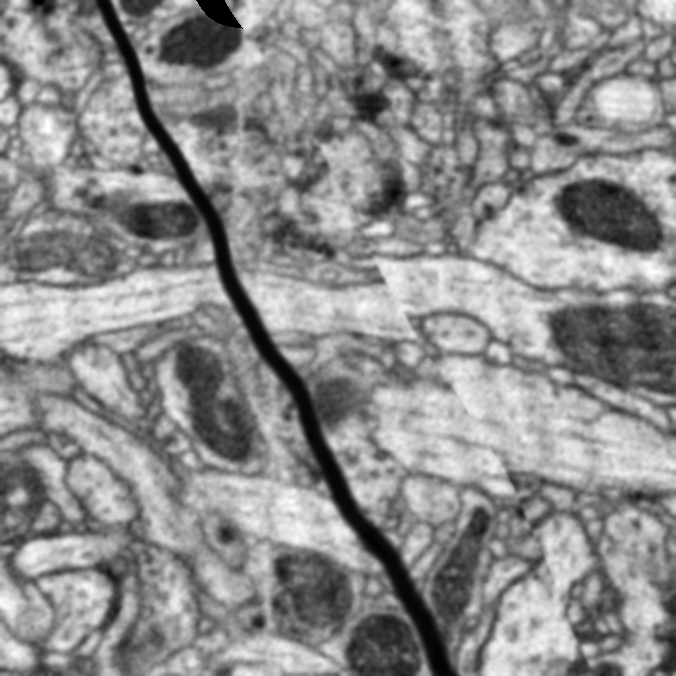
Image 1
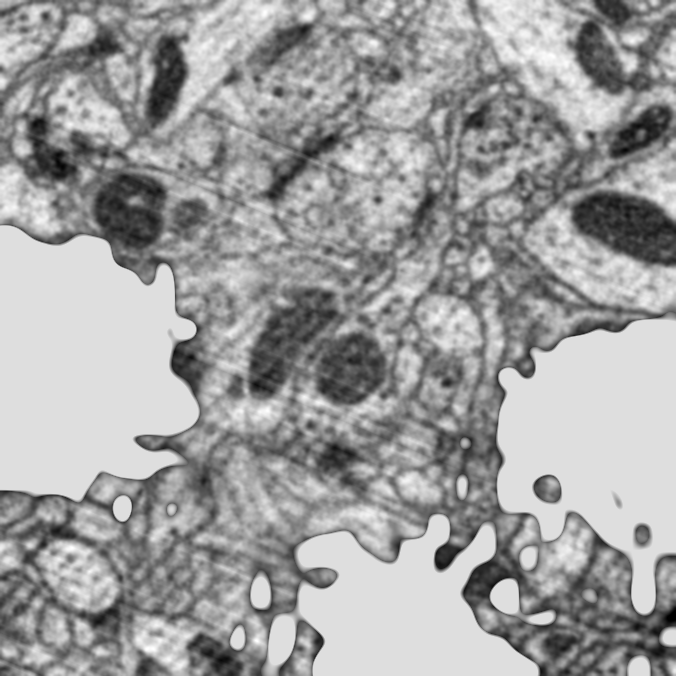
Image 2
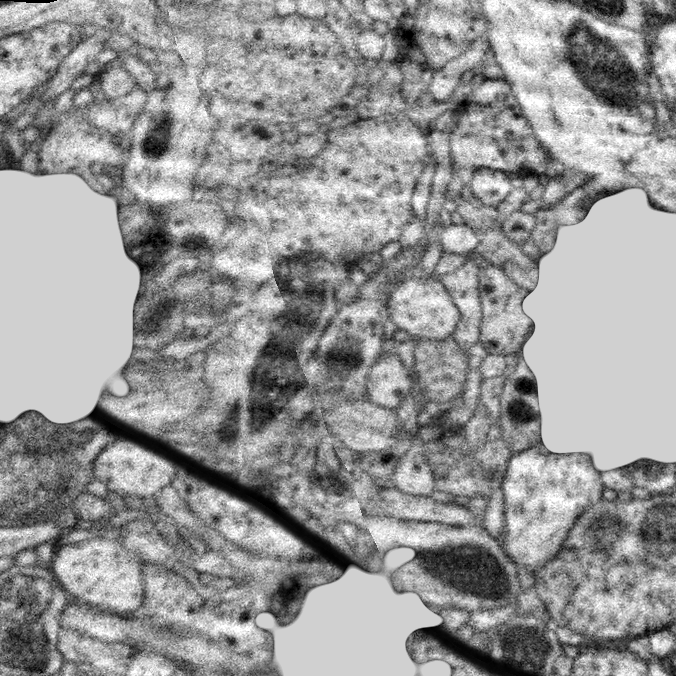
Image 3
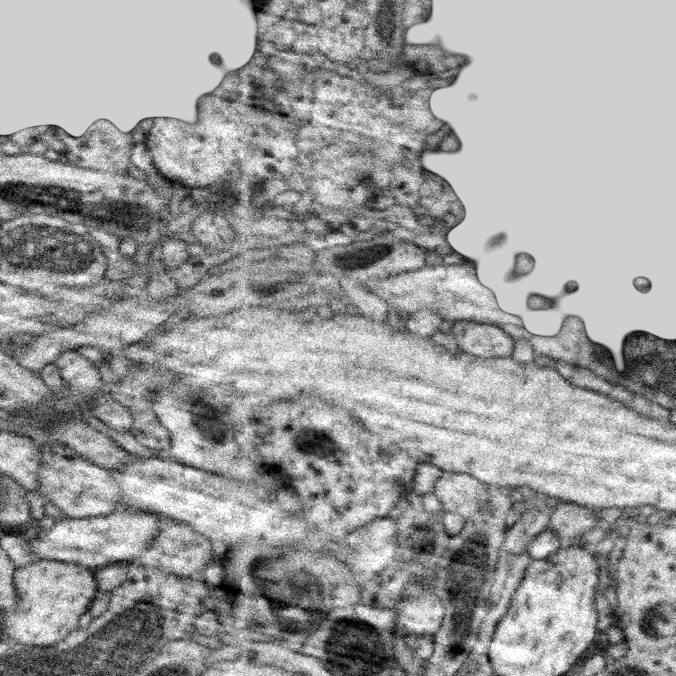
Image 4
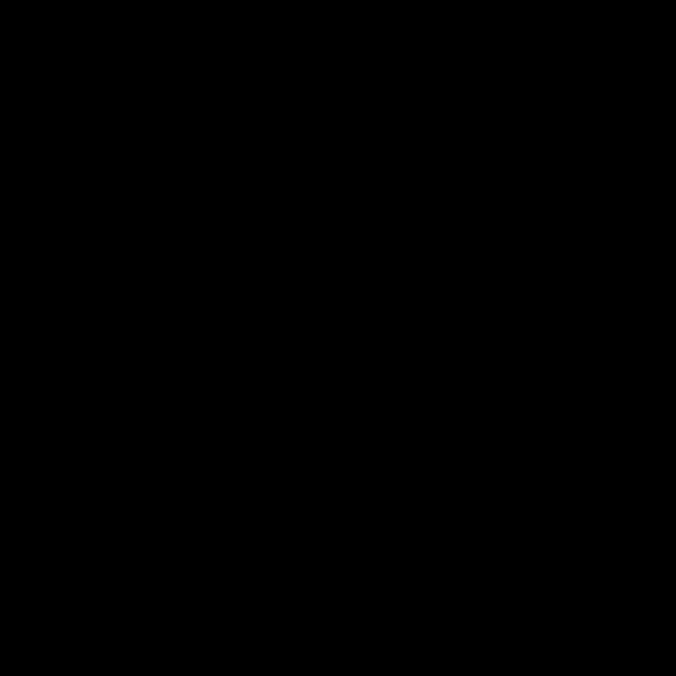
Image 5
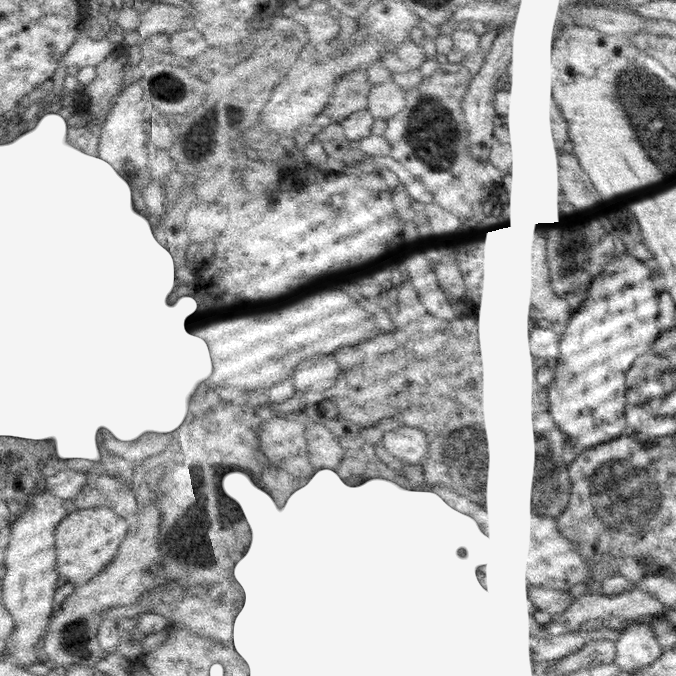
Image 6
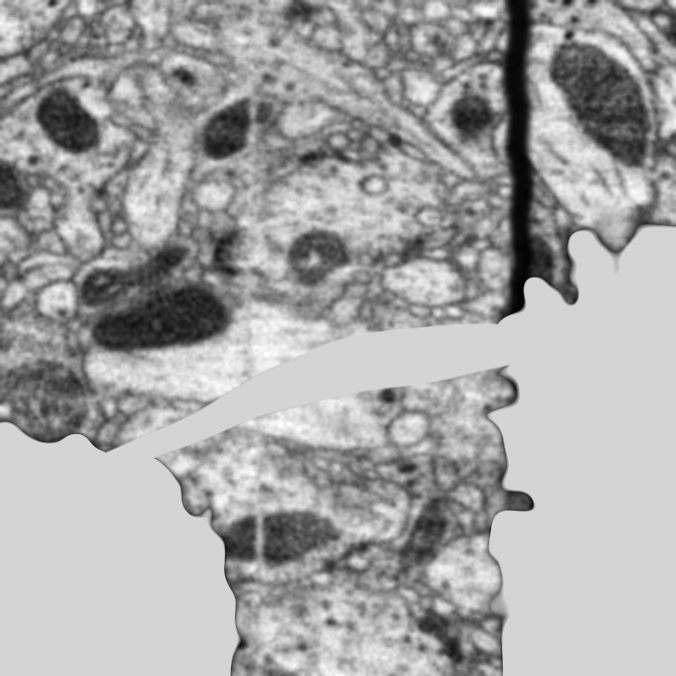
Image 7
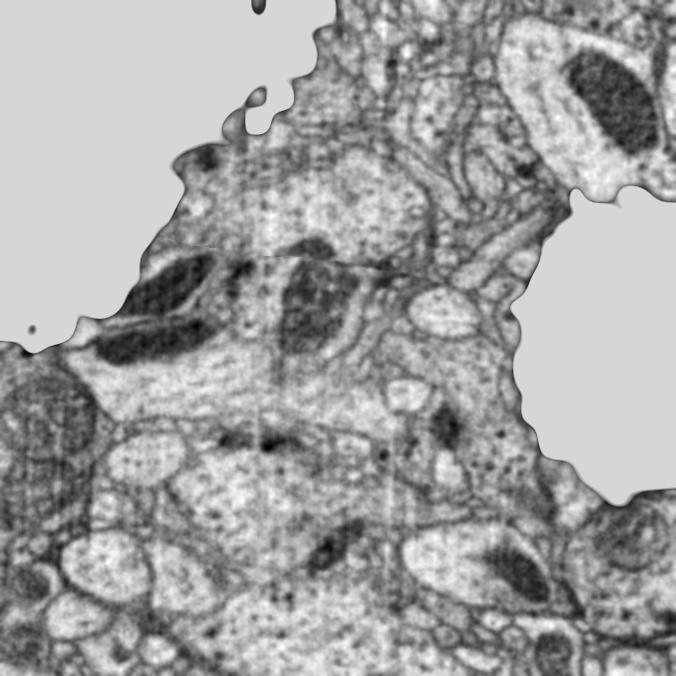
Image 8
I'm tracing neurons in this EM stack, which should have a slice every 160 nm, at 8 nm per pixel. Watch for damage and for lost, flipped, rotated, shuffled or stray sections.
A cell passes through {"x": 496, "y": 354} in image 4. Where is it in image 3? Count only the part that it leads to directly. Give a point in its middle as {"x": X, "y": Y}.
{"x": 424, "y": 308}

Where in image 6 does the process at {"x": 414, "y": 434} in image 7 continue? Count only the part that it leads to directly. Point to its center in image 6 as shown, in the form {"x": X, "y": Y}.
{"x": 320, "y": 373}

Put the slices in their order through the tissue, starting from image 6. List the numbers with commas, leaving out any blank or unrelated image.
6, 7, 8, 3, 2, 1, 4

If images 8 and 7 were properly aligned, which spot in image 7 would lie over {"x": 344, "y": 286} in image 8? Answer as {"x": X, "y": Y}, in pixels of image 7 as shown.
{"x": 339, "y": 263}

